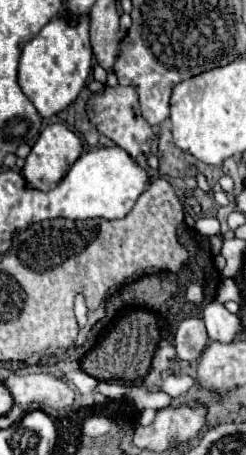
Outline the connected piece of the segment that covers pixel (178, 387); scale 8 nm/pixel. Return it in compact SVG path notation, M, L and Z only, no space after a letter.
M166 375L162 381L162 389L170 397L178 397L192 387L192 379L188 375Z

